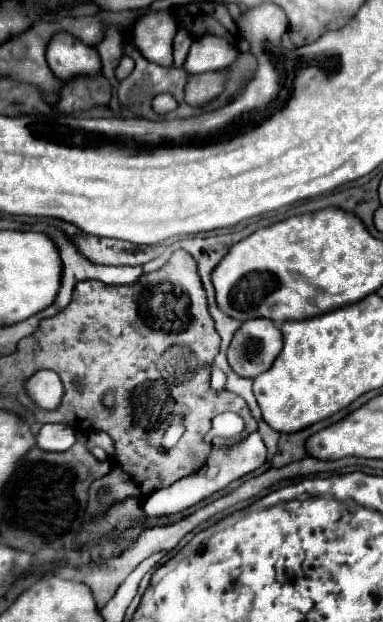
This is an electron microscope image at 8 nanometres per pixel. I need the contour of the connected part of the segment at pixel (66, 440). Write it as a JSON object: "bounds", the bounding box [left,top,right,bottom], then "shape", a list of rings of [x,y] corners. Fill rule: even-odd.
{"bounds":[37,424,75,452],"shape":[[[43,424],[43,428],[37,434],[37,446],[49,452],[65,452],[73,446],[73,442],[75,442],[75,432],[67,424]]]}

